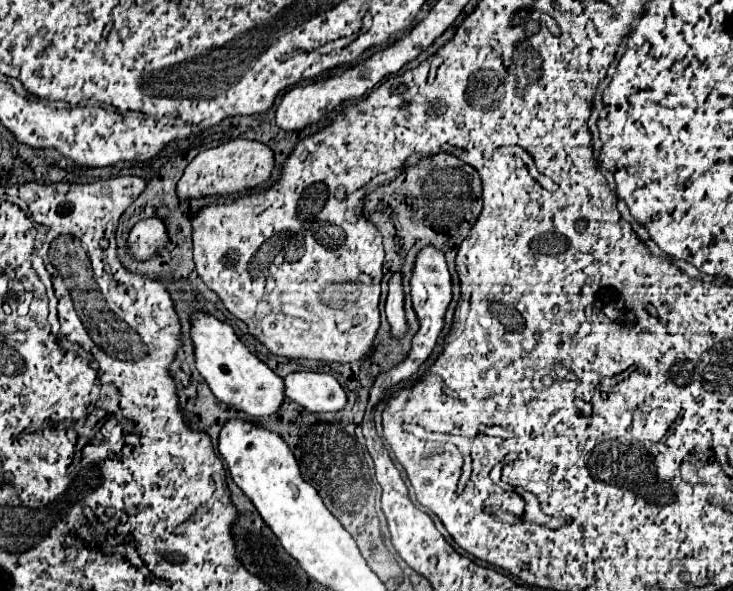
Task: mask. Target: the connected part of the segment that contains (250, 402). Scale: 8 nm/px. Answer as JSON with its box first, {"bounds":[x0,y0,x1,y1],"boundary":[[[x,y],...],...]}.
{"bounds":[191,312,285,418],"boundary":[[[193,312],[191,340],[195,346],[195,366],[219,402],[225,402],[253,418],[279,412],[285,398],[283,378],[279,378],[267,364],[253,356],[229,324],[207,312]]]}

